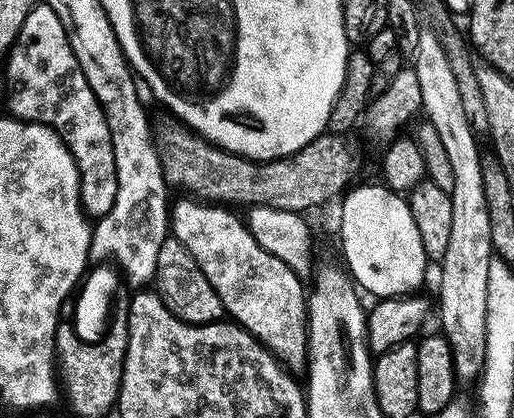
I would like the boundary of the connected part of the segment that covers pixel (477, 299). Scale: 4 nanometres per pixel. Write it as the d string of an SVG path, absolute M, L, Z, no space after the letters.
M426 23L419 31L421 38L413 68L423 91L423 113L428 117L428 124L439 133L453 175L451 240L441 260L441 331L452 347L458 380L465 382L475 378L475 381L483 373L487 358L489 272L495 260L491 217L483 188L484 158L479 149L480 140L466 118L458 84L439 37L435 37Z

